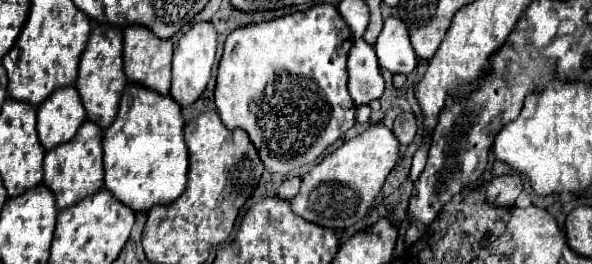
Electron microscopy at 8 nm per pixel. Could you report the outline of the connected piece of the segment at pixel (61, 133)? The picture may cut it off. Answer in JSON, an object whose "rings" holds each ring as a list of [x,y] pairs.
{"rings":[[[76,86],[58,88],[38,106],[38,138],[46,150],[54,148],[56,144],[68,142],[84,120],[86,110]]]}

